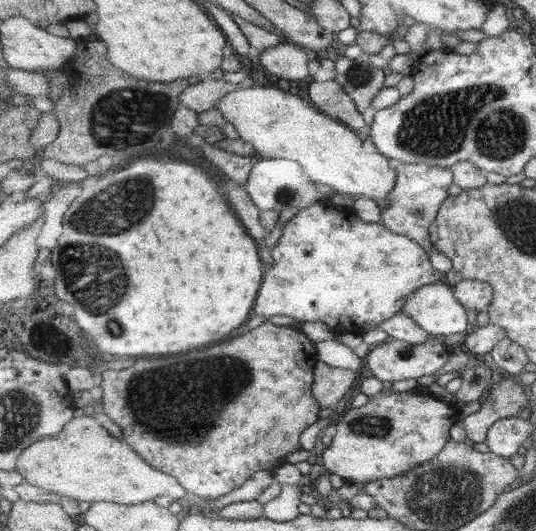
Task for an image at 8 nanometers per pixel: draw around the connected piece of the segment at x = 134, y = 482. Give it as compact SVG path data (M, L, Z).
M82 415L74 417L63 428L58 436L43 436L22 452L19 458L17 472L24 476L26 482L34 487L45 489L48 493L58 492L70 498L76 498L76 502L106 502L118 505L136 505L154 501L159 496L169 496L174 501L187 502L189 495L180 485L176 477L154 469L140 454L136 454L128 444L122 440L110 436L110 432L97 421L94 415Z

